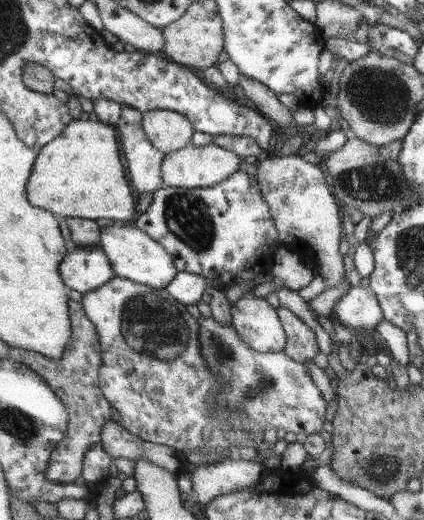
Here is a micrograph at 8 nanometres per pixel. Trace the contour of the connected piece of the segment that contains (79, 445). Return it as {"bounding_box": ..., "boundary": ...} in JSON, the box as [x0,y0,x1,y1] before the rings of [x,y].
{"bounding_box":[19,300,112,483],"boundary":[[[70,300],[70,317],[72,321],[72,337],[67,350],[60,359],[47,358],[37,351],[19,349],[23,364],[40,374],[56,391],[69,411],[68,433],[61,442],[62,447],[52,454],[48,468],[48,477],[56,483],[73,483],[84,471],[84,458],[92,444],[102,442],[102,426],[111,420],[112,403],[105,396],[100,385],[100,368],[104,364],[100,332],[96,324],[88,317],[84,303]]]}

